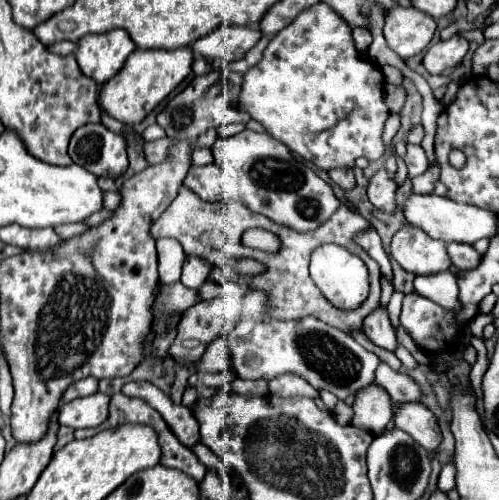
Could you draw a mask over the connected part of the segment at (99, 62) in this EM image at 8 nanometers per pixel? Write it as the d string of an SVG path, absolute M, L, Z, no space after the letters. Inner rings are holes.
M111 30L105 34L85 36L79 42L75 58L81 72L103 86L123 68L133 50L135 44L125 30Z

